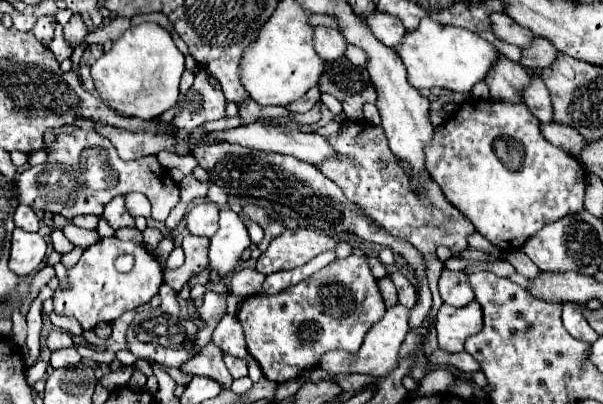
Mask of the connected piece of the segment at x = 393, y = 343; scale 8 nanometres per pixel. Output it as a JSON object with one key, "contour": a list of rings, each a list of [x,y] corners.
{"contour":[[[396,304],[384,312],[384,316],[376,322],[376,326],[372,326],[372,330],[368,330],[368,336],[364,338],[362,348],[356,354],[348,354],[346,350],[326,352],[320,358],[318,368],[326,370],[328,374],[364,372],[364,374],[372,374],[372,376],[384,376],[398,366],[398,350],[400,350],[406,334],[408,334],[408,308]]]}

